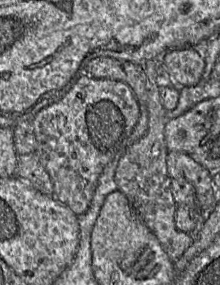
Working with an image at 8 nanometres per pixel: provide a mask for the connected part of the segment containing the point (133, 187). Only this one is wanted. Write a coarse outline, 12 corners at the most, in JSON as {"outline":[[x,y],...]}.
{"outline":[[159,59],[142,66],[148,130],[119,158],[114,181],[175,262],[193,236],[175,226],[156,84]]}

